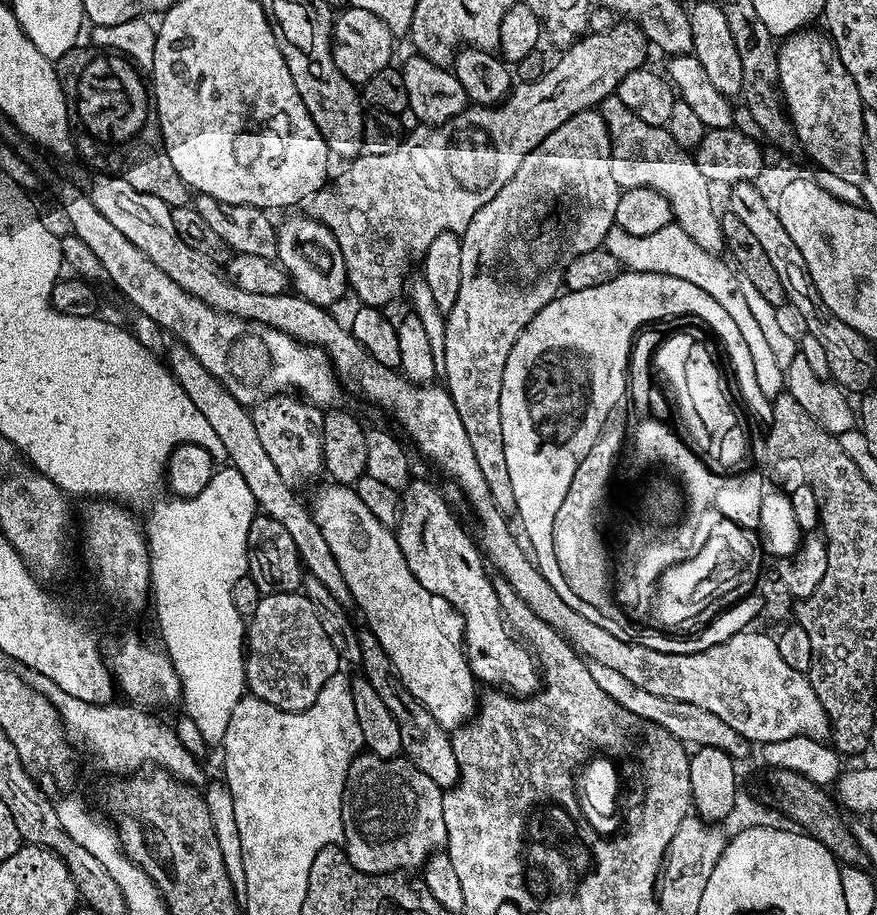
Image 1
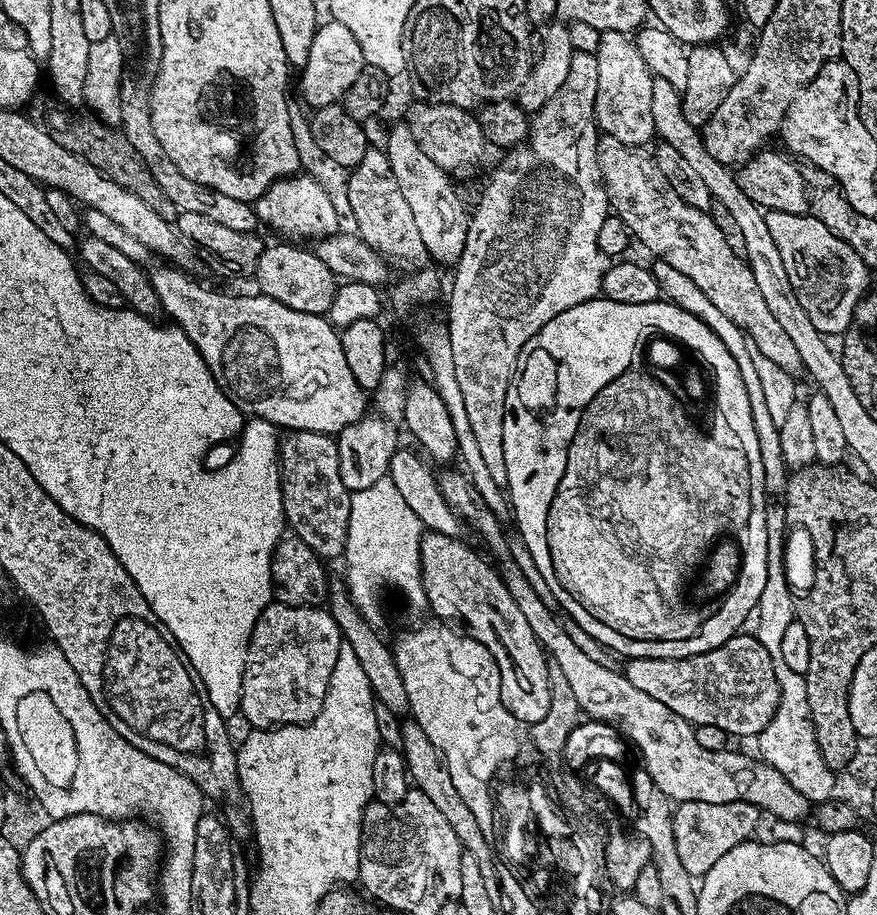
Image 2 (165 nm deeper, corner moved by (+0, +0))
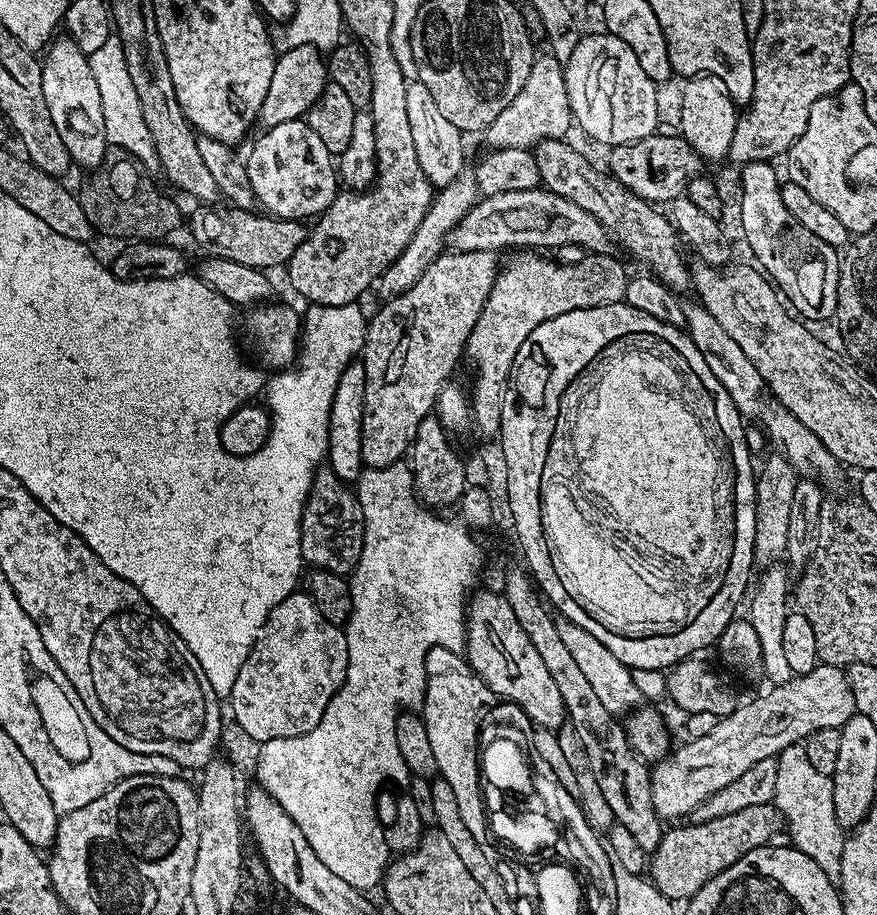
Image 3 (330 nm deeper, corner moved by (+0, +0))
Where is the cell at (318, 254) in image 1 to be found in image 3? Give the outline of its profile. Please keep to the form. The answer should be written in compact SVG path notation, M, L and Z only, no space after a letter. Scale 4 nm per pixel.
M301 118L294 121L282 122L260 132L256 145L246 155L248 165L248 181L254 194L257 205L264 204L263 211L269 216L275 216L282 220L304 220L319 217L332 204L333 198L338 194L338 168L334 163L334 154L326 150L326 145L314 130L310 130L307 119Z

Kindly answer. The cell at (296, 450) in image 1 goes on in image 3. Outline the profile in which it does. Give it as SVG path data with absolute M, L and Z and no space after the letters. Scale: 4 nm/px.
M324 466L312 477L300 523L300 553L304 564L347 577L360 560L364 545L364 515L355 491Z

